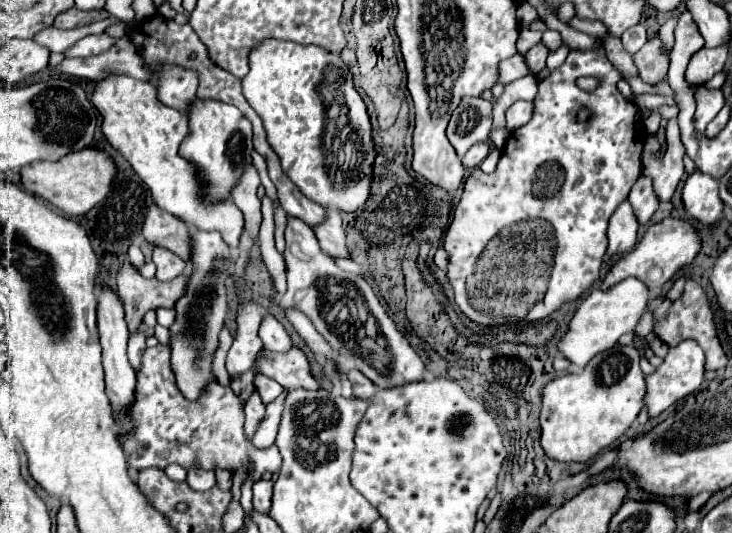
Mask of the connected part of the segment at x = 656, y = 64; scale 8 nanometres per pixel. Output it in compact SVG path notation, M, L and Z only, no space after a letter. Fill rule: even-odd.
M659 35L649 39L639 53L633 55L635 65L639 69L639 77L649 83L657 85L665 81L665 73L669 67L669 51L663 47Z

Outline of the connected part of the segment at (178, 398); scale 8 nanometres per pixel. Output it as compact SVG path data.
M165 345L145 349L141 369L137 369L135 403L129 405L127 419L133 429L129 433L119 429L117 439L127 453L129 467L135 471L147 467L165 469L171 463L185 469L195 465L205 471L227 469L235 473L245 469L245 479L255 483L266 471L279 472L281 468L281 455L277 447L257 449L247 439L243 431L243 405L229 385L209 381L201 397L195 401L189 401L183 397L183 393L179 393L171 369L171 353Z

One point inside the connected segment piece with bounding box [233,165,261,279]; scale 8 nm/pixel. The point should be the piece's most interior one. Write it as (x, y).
(245, 193)

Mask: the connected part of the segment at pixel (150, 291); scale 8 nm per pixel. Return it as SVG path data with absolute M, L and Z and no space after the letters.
M123 263L117 275L117 293L125 305L125 321L129 331L137 331L143 315L149 309L173 307L177 299L185 295L185 285L189 281L187 273L177 275L173 281L157 281L145 279L137 267L131 263Z

